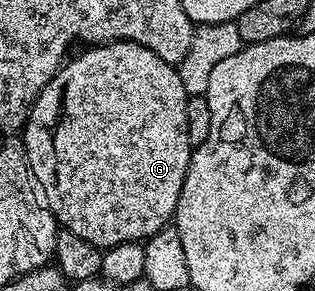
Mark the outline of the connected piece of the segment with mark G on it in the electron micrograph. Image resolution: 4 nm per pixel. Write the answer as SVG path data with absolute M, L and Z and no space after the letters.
M116 40L113 44L88 47L76 60L71 58L64 63L59 73L43 87L41 94L33 102L31 111L27 113L27 122L21 129L27 161L37 182L41 182L41 190L45 190L45 198L60 229L77 234L77 238L85 238L85 242L93 242L93 246L106 250L125 242L134 244L145 242L150 236L157 234L157 230L172 223L177 210L177 198L181 198L181 186L185 182L185 174L189 170L193 151L185 122L187 97L176 65L165 63L161 58L157 58L157 54L153 54L153 50L128 40Z

